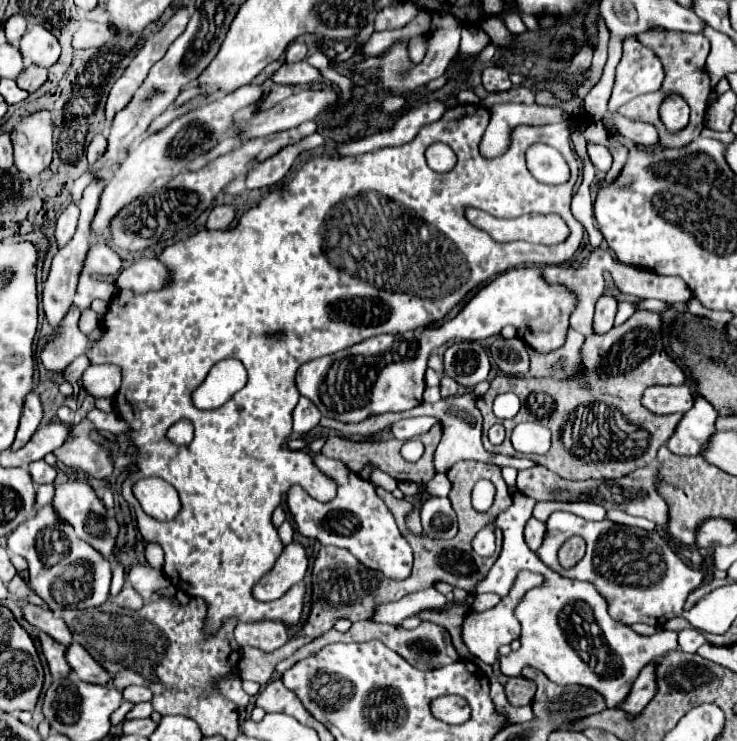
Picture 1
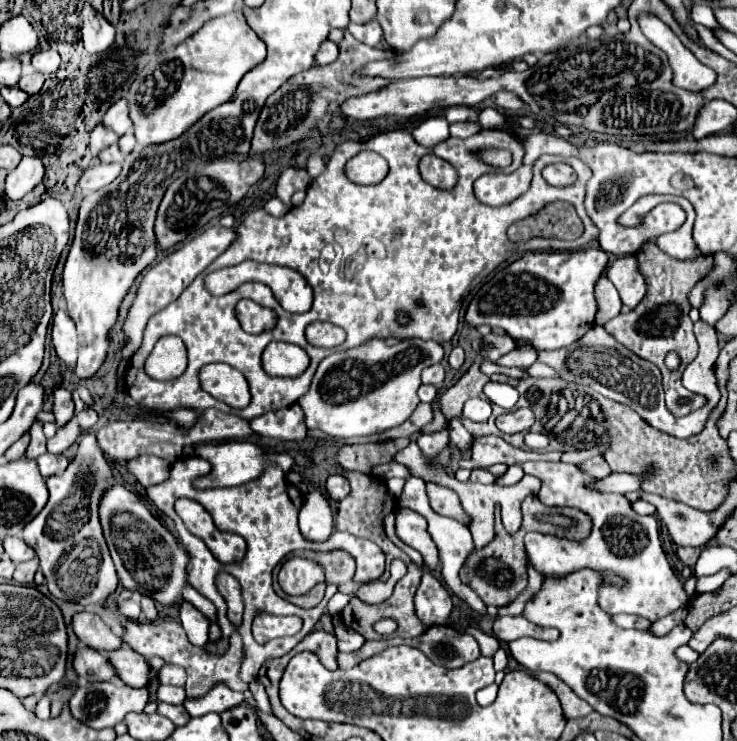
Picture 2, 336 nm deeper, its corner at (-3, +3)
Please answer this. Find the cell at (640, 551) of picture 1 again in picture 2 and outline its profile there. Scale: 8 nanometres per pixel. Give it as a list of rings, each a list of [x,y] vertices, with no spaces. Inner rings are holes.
[[[526,461],[522,463],[524,473],[536,475],[542,481],[542,489],[538,493],[540,501],[544,505],[552,507],[578,507],[586,511],[592,517],[592,533],[588,539],[576,543],[568,539],[558,539],[554,535],[544,533],[528,533],[526,553],[532,567],[542,577],[566,577],[572,571],[578,571],[582,567],[600,571],[600,573],[614,573],[622,577],[626,583],[622,587],[614,587],[608,583],[602,583],[598,589],[598,605],[608,613],[634,613],[648,621],[658,621],[666,617],[668,613],[682,609],[688,603],[688,595],[684,593],[682,581],[672,571],[660,537],[658,537],[658,521],[652,515],[638,515],[632,509],[632,503],[618,493],[600,493],[590,489],[588,485],[594,483],[594,479],[584,473],[578,465],[568,463],[548,463],[548,461]]]

